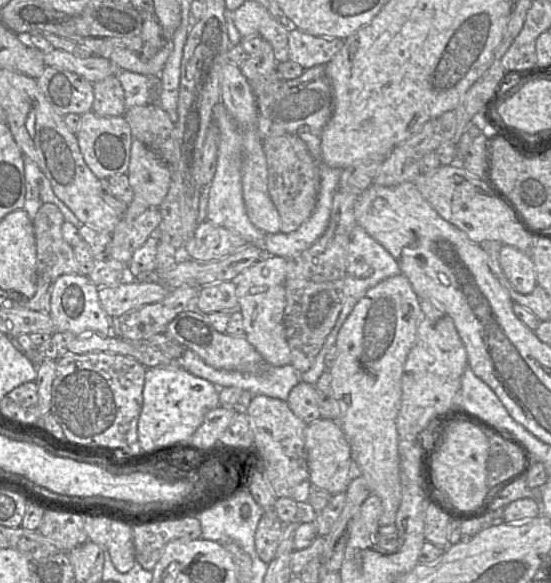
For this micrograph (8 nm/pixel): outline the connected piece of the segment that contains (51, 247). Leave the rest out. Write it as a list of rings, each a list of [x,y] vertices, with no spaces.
[[[44,203],[32,219],[36,241],[36,273],[37,290],[35,295],[24,303],[24,307],[32,311],[49,313],[50,299],[57,278],[64,274],[78,274],[78,265],[73,253],[73,247],[62,236],[63,215],[57,206]]]

